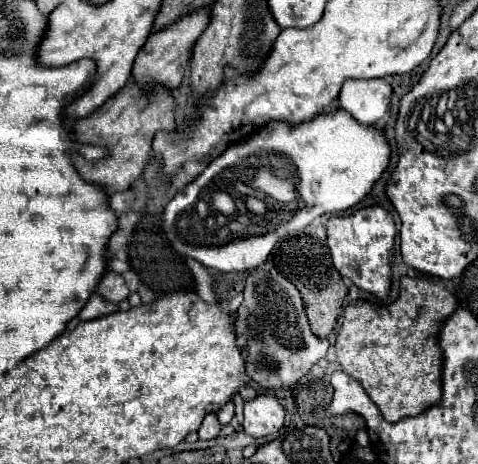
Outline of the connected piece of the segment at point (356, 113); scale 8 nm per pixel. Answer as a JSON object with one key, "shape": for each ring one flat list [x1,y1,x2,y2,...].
{"shape":[[346,79,338,95,338,107,350,113,360,125,376,125,378,119,382,119,384,113,388,111,390,97,392,97,392,87,386,79]]}

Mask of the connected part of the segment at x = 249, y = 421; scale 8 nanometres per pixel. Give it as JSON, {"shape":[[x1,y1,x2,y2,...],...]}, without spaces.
{"shape":[[258,395,244,405,244,433,252,437,266,437,276,433,284,423,284,409,276,397]]}

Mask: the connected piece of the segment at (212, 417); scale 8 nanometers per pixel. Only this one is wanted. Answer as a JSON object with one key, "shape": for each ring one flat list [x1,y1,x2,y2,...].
{"shape":[[216,413,206,415,206,419,202,421,202,425,200,425,200,429,198,429,200,441,206,441,206,439,214,439,214,437,218,437,220,429,222,429,222,425,220,425,220,421,218,421,218,415,216,415]]}

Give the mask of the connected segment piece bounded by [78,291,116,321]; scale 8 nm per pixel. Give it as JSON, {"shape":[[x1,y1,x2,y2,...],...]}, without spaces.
{"shape":[[96,291,90,295,88,303,82,307,82,311,78,313,78,319,80,321,88,321,88,319,96,319,96,317,104,317,104,315,110,315,116,311,116,303,108,301,108,299,102,299]]}

